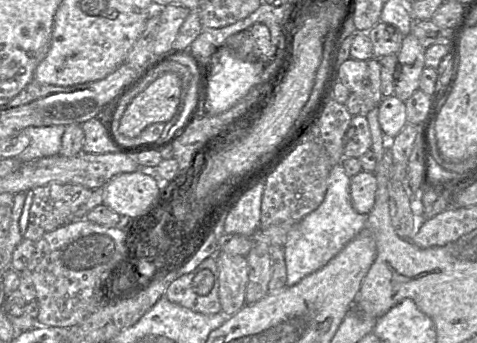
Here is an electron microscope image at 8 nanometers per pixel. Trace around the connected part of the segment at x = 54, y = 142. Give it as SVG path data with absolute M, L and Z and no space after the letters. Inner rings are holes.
M57 125L24 129L26 135L30 138L30 144L16 159L26 163L59 154L65 127L64 125Z

